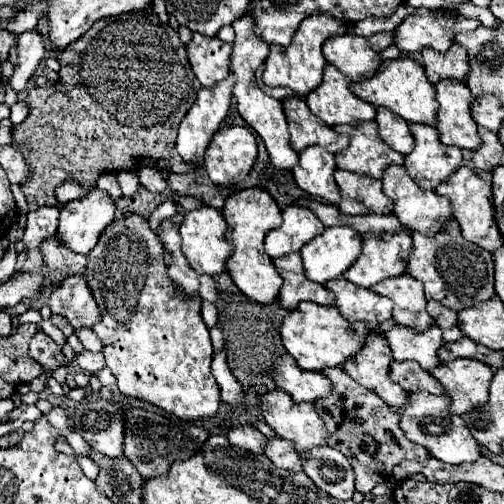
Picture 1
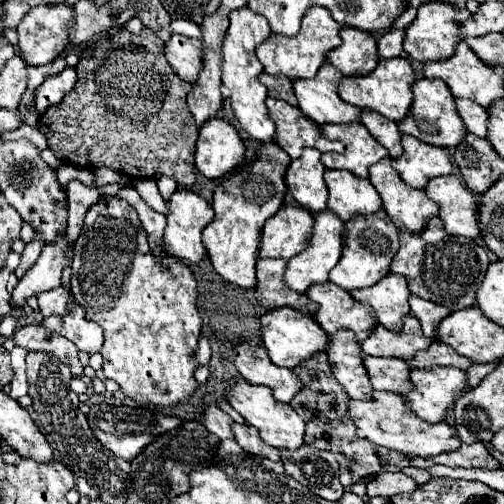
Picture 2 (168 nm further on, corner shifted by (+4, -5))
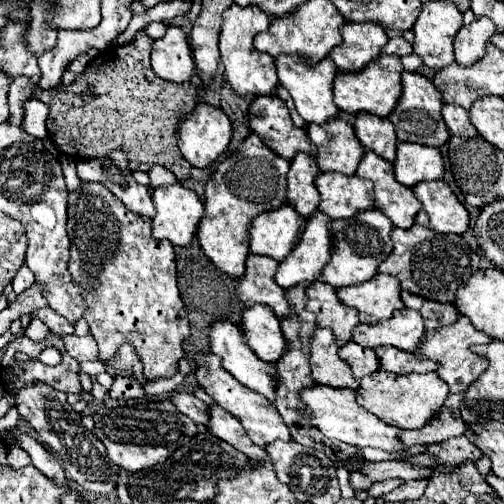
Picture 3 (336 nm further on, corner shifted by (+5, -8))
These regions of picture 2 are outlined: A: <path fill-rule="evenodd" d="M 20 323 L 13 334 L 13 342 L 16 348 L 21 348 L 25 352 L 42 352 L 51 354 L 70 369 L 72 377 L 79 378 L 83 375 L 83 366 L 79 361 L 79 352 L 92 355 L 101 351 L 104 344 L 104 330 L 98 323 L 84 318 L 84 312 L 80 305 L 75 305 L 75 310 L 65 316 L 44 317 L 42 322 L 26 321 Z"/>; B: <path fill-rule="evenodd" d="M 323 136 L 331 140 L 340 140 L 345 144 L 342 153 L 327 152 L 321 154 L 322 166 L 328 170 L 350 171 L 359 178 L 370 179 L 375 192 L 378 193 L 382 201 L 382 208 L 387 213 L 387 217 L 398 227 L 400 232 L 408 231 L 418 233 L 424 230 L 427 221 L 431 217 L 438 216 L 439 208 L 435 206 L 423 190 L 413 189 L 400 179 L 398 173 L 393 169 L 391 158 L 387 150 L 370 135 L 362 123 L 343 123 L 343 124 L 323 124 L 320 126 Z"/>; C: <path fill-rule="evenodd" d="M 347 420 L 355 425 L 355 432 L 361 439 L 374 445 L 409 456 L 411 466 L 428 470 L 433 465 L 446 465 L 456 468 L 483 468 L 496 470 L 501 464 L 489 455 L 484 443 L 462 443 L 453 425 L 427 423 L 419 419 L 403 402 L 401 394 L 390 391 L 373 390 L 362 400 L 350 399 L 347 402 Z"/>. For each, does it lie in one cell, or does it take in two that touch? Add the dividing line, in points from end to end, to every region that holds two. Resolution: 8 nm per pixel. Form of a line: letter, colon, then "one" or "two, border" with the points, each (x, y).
A: two, border (42, 322), (50, 330), (54, 330), (68, 339), (79, 351)
B: two, border (388, 156), (383, 156), (367, 169), (367, 178)
C: two, border (461, 442), (456, 449), (440, 452), (437, 455), (427, 457), (409, 456)

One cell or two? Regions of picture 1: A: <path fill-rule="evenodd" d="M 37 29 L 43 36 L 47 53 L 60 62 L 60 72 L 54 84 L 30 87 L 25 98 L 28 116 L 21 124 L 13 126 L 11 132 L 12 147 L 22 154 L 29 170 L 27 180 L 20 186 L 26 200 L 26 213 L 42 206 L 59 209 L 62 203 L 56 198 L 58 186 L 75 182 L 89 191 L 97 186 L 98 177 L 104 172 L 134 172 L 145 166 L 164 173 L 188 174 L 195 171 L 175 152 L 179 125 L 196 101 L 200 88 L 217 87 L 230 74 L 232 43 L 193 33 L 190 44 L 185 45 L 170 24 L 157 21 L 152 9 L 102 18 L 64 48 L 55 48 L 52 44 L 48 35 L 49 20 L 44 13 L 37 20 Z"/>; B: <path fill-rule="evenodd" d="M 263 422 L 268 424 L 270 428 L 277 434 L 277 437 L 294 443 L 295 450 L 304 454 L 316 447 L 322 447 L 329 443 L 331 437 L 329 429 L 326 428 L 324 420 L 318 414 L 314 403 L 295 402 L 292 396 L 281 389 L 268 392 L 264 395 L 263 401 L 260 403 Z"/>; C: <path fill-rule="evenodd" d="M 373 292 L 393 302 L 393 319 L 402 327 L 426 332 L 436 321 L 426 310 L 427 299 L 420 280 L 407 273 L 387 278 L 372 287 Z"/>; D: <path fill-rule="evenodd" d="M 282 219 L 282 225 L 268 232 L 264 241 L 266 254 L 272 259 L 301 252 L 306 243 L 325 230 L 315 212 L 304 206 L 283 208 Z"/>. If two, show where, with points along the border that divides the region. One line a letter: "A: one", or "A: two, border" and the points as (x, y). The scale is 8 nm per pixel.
A: two, border (186, 45), (187, 60), (193, 74), (203, 87)
B: one
C: one
D: one

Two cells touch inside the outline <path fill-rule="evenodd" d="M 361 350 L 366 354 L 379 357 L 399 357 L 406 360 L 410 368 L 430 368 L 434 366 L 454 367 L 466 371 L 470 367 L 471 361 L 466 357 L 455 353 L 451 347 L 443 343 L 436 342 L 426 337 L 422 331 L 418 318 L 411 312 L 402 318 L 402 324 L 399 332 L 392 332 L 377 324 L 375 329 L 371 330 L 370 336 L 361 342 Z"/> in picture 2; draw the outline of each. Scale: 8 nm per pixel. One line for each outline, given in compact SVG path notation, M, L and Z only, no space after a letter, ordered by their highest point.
M411 312L402 318L399 332L392 332L377 324L370 336L361 342L361 350L379 357L399 357L408 360L415 353L430 347L432 340L422 331L418 318Z
M432 340L430 347L418 351L414 357L406 360L410 368L430 368L434 366L454 367L466 371L471 361L466 357L455 353L451 347Z

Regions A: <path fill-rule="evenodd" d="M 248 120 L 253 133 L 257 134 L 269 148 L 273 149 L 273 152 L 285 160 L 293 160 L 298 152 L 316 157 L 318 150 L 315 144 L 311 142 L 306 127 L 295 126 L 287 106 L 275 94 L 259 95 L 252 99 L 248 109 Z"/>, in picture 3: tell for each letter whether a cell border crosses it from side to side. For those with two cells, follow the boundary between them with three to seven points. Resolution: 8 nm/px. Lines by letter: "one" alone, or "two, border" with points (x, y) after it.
A: one

